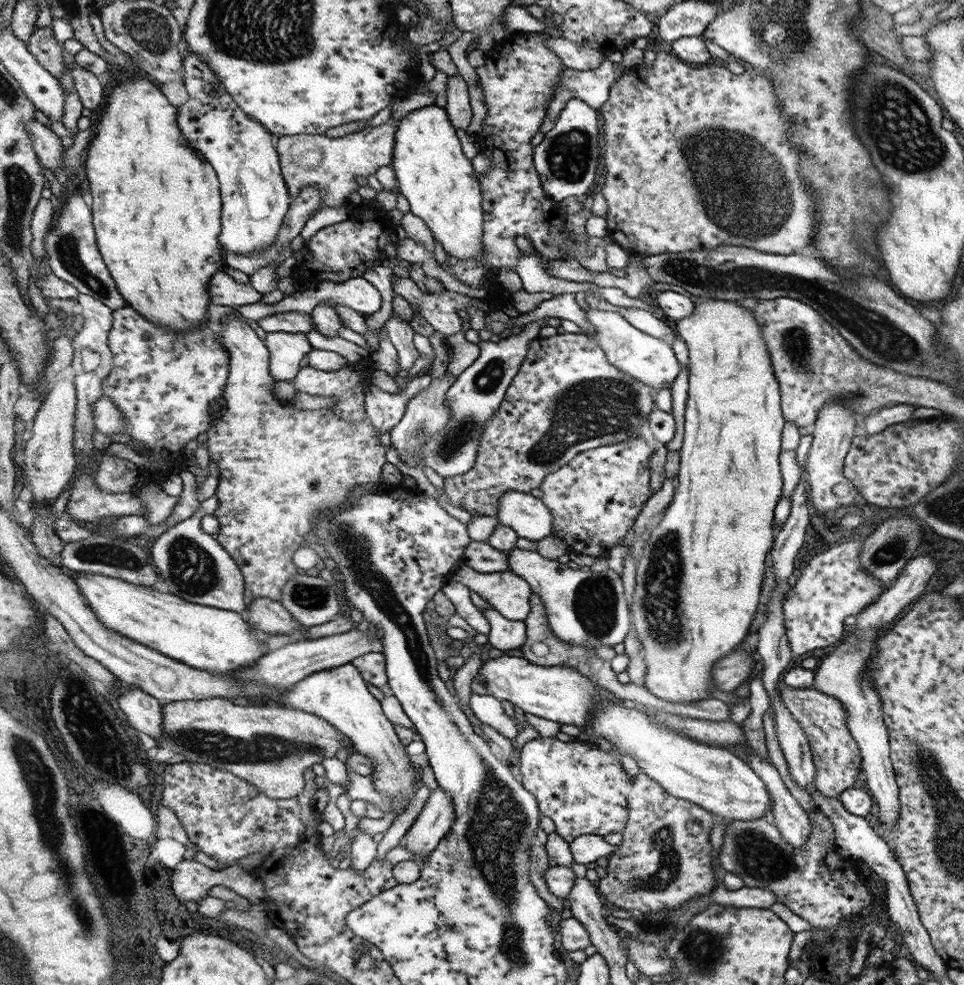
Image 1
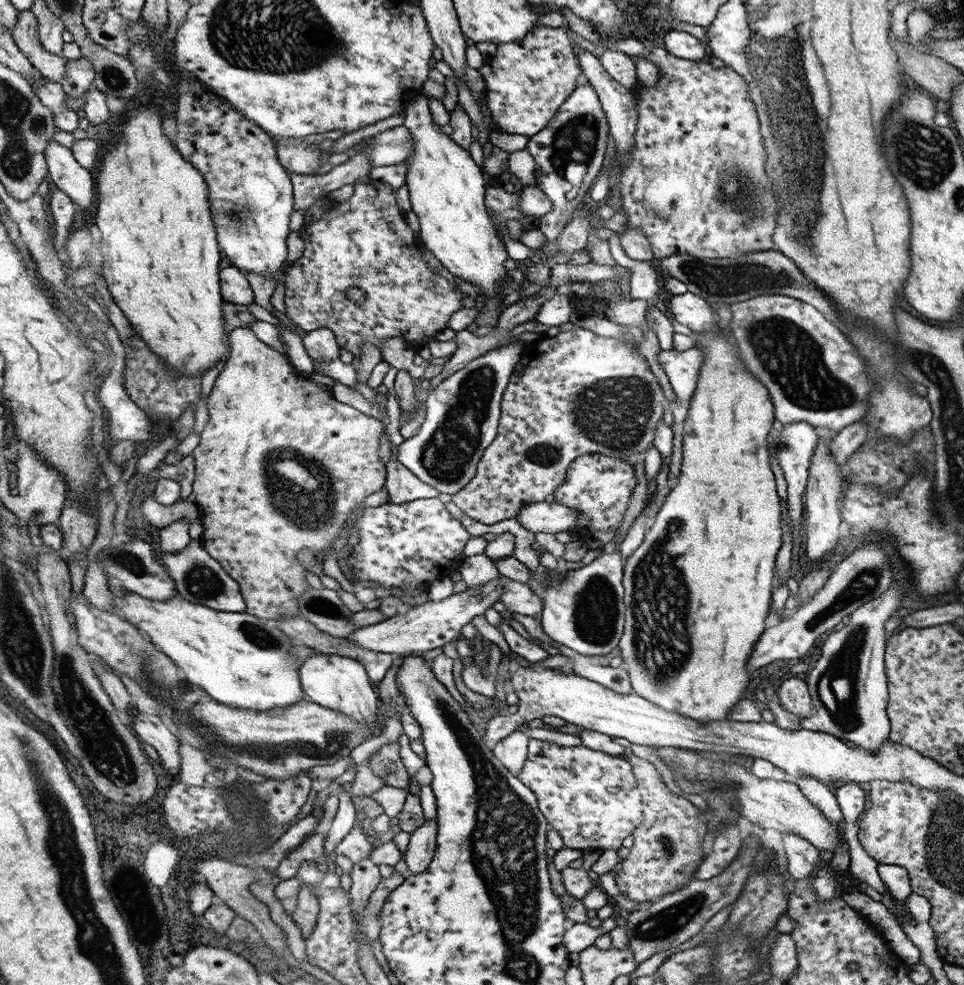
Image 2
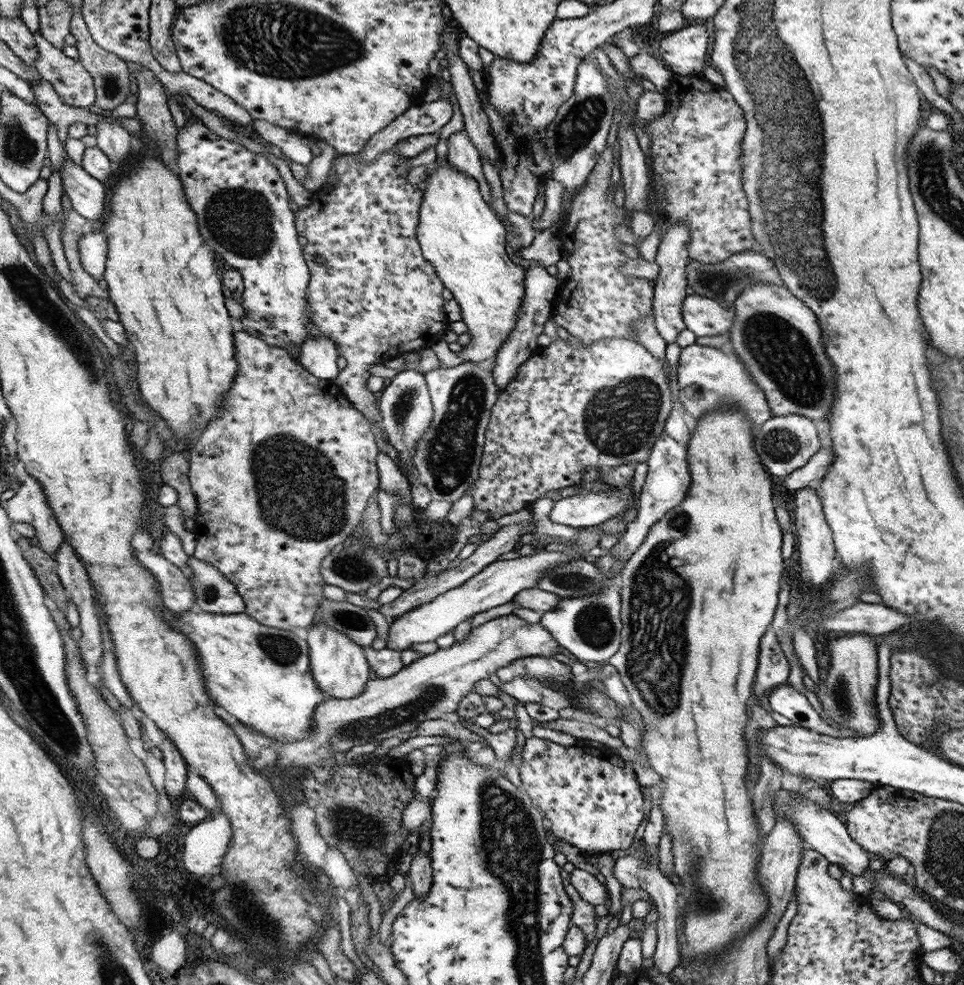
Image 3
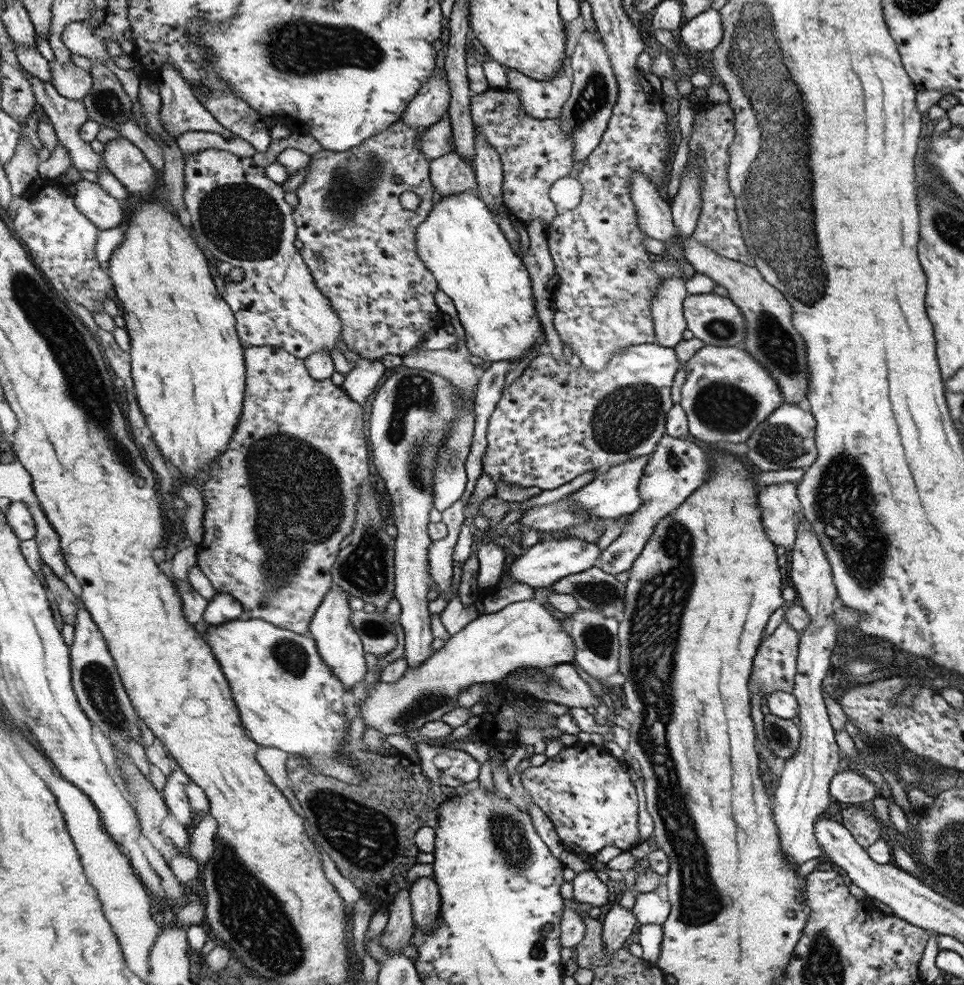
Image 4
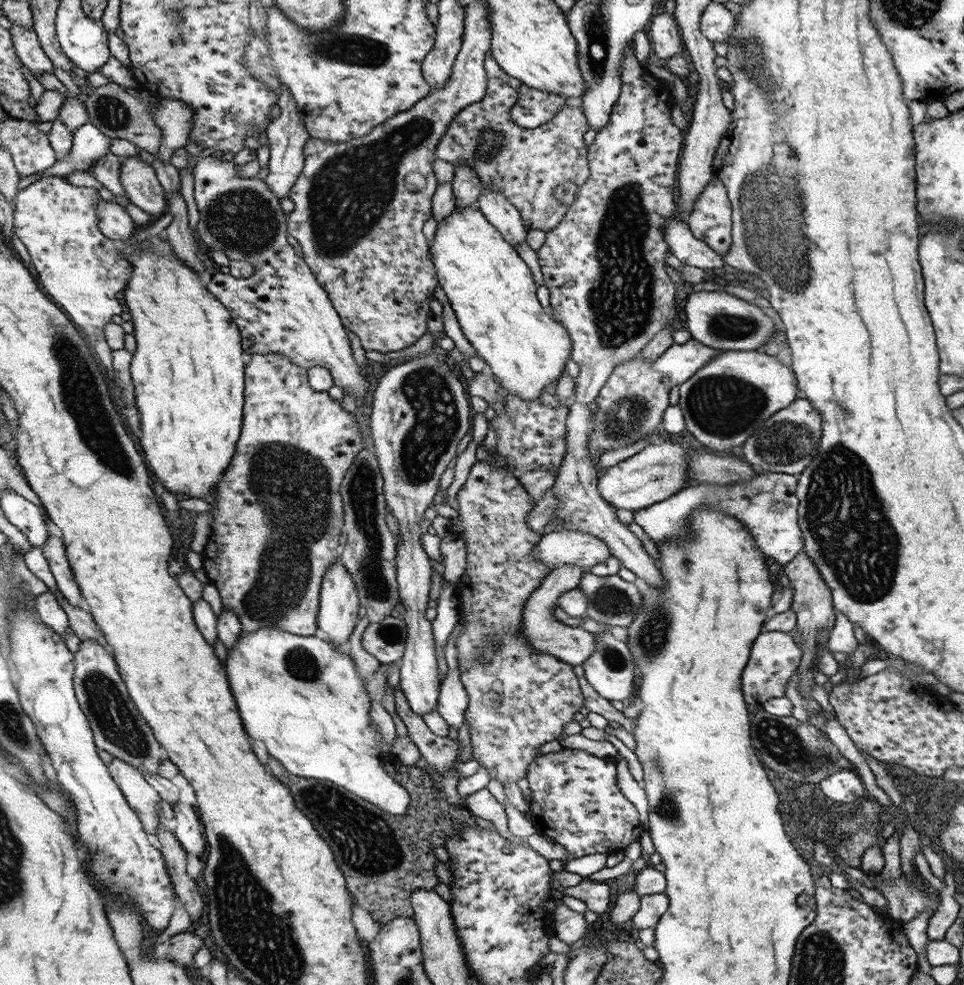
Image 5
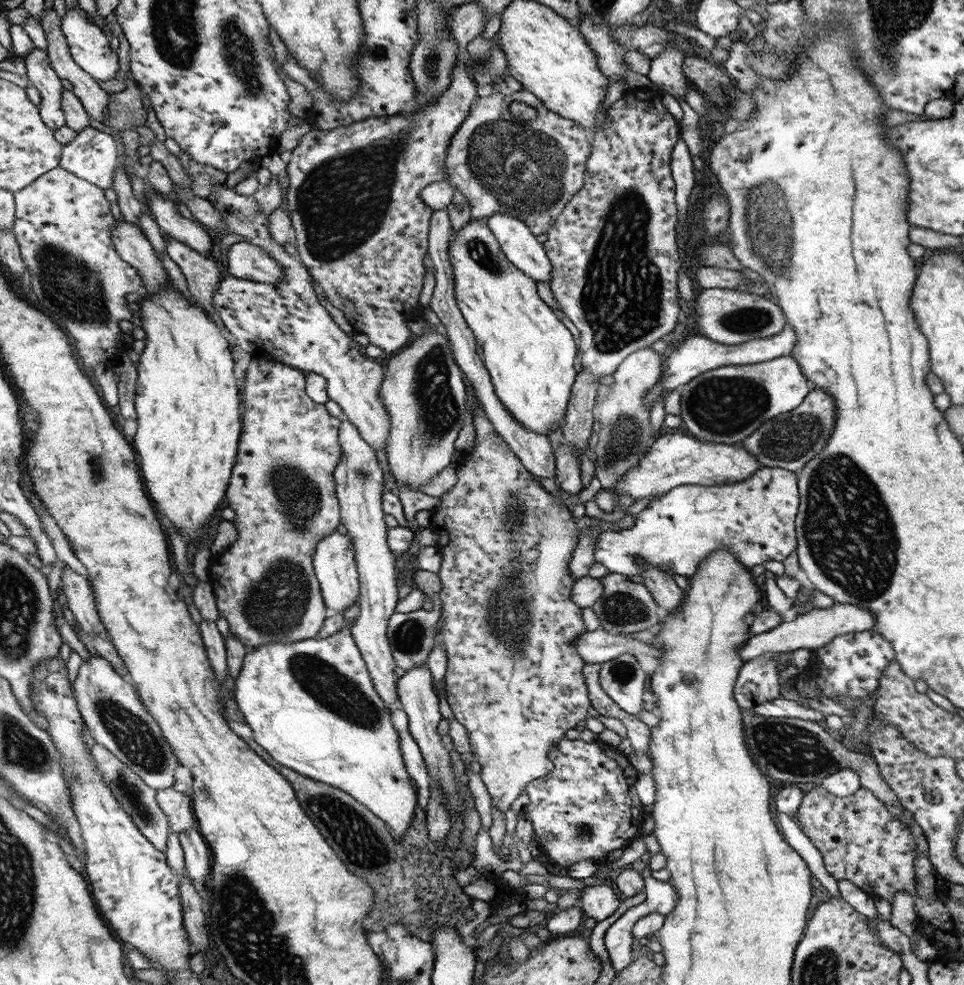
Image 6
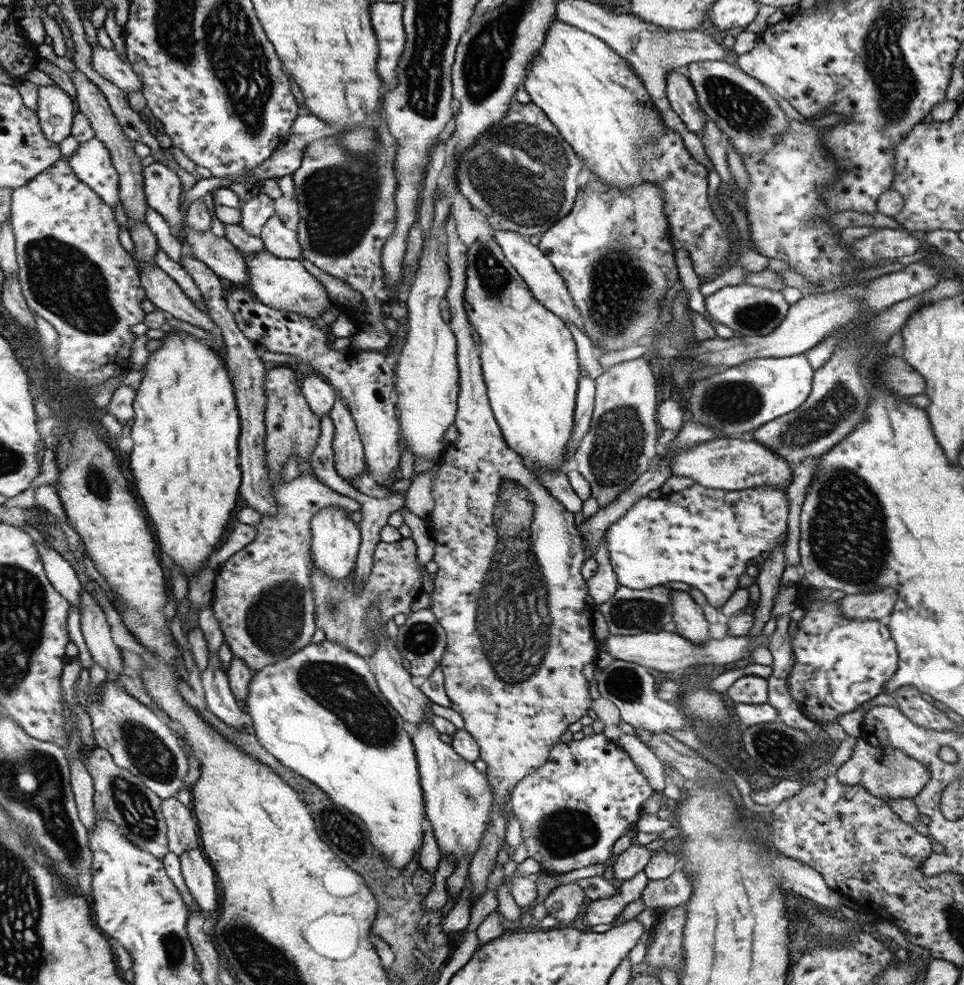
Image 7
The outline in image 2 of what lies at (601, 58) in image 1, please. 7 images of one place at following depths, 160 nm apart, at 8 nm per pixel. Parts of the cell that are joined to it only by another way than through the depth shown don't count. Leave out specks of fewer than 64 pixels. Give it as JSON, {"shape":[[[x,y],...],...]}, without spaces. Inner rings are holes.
{"shape":[[[579,48],[578,57],[580,58],[580,65],[582,65],[582,79],[590,82],[590,85],[597,91],[600,101],[602,102],[603,109],[607,111],[607,117],[611,121],[611,133],[616,146],[616,156],[620,158],[624,153],[633,149],[633,136],[635,135],[638,111],[636,110],[636,97],[633,89],[622,86],[616,82],[614,78],[604,70],[600,58],[594,56],[592,52]]]}

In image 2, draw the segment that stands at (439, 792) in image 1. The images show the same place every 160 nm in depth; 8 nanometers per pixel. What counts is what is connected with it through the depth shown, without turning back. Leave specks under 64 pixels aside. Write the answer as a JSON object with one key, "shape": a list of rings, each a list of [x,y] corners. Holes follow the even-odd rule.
{"shape":[[[437,818],[425,819],[424,823],[409,835],[410,843],[406,850],[405,861],[410,876],[416,876],[428,870],[438,849],[436,838],[439,835],[439,822]]]}

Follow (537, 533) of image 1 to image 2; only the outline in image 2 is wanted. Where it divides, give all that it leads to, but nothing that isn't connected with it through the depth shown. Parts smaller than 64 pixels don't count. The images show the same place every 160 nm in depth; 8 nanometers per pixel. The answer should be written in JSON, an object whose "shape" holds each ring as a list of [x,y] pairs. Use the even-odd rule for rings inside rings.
{"shape":[[[544,501],[524,506],[519,510],[515,519],[530,532],[556,534],[575,528],[579,524],[582,514],[583,512],[564,506],[562,503]]]}

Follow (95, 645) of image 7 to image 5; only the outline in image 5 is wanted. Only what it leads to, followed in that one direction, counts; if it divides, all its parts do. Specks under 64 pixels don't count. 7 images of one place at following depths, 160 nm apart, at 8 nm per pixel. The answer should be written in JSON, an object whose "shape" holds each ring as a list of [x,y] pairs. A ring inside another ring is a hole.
{"shape":[[[50,534],[48,542],[41,549],[62,596],[67,598],[75,607],[85,607],[83,594],[77,585],[65,553],[65,544],[61,538]]]}

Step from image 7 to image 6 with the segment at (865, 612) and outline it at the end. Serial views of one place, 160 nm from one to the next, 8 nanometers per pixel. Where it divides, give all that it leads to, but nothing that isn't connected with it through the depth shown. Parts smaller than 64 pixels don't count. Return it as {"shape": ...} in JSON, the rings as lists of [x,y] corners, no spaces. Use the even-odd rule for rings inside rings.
{"shape":[[[835,603],[826,609],[814,608],[806,614],[798,614],[795,620],[782,622],[780,626],[758,635],[752,635],[747,643],[739,649],[739,655],[744,662],[752,658],[766,654],[767,652],[793,652],[798,648],[808,648],[816,650],[828,644],[835,636],[848,633],[862,633],[871,630],[874,626],[874,615],[865,608],[854,606],[853,604]],[[602,628],[584,633],[574,642],[574,645],[587,664],[601,665],[626,653],[633,655],[646,653],[657,659],[661,655],[661,650],[653,646],[651,640],[638,641],[632,637],[626,637],[624,633],[610,634]]]}

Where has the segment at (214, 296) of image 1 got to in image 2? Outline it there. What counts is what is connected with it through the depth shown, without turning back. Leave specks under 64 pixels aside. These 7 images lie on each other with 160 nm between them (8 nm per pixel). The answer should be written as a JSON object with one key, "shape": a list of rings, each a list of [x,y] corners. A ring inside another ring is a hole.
{"shape":[[[235,267],[220,270],[220,292],[224,300],[233,304],[254,303],[253,291],[245,273]]]}

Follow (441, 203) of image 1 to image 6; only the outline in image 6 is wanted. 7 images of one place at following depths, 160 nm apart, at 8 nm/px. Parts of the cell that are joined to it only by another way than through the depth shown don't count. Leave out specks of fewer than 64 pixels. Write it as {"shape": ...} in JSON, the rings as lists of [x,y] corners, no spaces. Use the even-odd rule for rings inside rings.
{"shape":[[[478,219],[466,223],[466,226],[451,238],[448,257],[454,269],[456,305],[482,349],[483,364],[491,376],[498,398],[528,430],[550,435],[554,426],[563,426],[562,416],[566,416],[571,398],[570,388],[573,388],[577,377],[574,358],[578,350],[570,330],[540,300],[534,279],[507,259],[487,223],[478,222]]]}

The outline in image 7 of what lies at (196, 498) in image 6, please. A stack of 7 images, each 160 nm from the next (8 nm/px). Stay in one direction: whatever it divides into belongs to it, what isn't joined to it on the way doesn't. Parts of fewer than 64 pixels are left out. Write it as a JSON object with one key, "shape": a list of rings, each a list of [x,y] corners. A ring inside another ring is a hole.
{"shape":[[[165,328],[166,336],[161,339],[159,349],[151,352],[146,362],[146,376],[140,381],[138,388],[135,390],[135,399],[133,400],[134,424],[131,428],[131,437],[134,440],[132,452],[128,455],[130,458],[130,466],[133,472],[134,480],[136,480],[136,490],[148,510],[148,518],[152,518],[152,526],[156,530],[156,540],[160,542],[160,550],[164,554],[168,554],[174,564],[178,568],[182,568],[182,572],[190,578],[202,564],[206,564],[208,556],[218,548],[218,544],[222,542],[228,524],[230,524],[230,516],[236,508],[238,502],[238,486],[240,486],[240,466],[238,466],[238,436],[240,432],[240,419],[238,418],[238,410],[236,410],[236,401],[234,400],[234,389],[230,382],[228,371],[224,368],[225,362],[220,360],[220,354],[216,352],[210,345],[202,344],[202,340],[196,336],[190,335],[182,330],[174,330]]]}

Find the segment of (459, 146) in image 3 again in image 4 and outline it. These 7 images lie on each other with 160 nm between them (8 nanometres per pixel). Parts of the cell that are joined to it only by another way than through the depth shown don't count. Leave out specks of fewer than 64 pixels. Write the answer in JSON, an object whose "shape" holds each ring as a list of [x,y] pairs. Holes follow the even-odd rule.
{"shape":[[[456,150],[432,160],[431,177],[436,190],[442,197],[469,189],[474,189],[475,194],[479,192],[478,181],[471,162],[460,156]]]}

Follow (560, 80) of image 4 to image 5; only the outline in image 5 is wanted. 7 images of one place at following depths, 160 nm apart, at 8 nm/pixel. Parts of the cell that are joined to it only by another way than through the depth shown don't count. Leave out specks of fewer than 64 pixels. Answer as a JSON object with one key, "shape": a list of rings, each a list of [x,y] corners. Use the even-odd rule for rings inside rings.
{"shape":[[[524,83],[517,90],[519,100],[511,108],[511,118],[521,127],[538,128],[565,108],[565,96],[532,89]]]}

